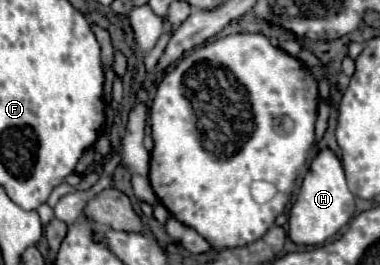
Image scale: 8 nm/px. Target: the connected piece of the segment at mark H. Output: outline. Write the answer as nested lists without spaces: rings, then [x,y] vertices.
[[[329,148],[319,150],[319,154],[311,162],[309,172],[303,178],[297,200],[291,206],[289,238],[301,246],[325,244],[329,238],[333,238],[351,220],[353,212],[355,212],[355,196],[351,194],[349,186],[347,186],[341,160]]]

